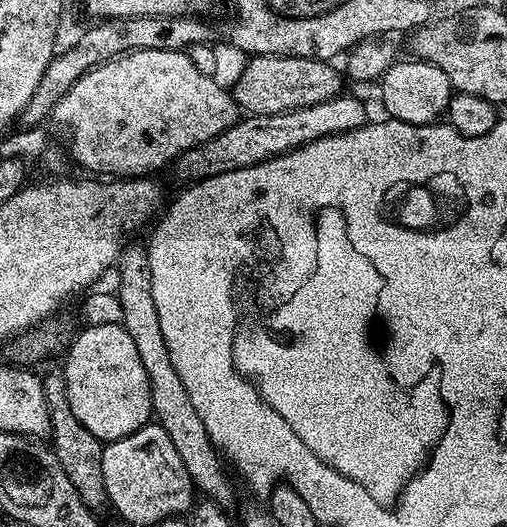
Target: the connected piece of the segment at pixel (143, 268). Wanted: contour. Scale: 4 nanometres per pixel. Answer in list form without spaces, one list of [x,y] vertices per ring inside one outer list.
[[[123,244],[116,262],[116,273],[117,269],[116,296],[122,312],[120,324],[128,331],[128,335],[132,335],[132,344],[140,355],[140,363],[144,363],[144,371],[150,384],[153,420],[160,427],[164,427],[164,431],[168,431],[168,439],[172,439],[188,471],[190,482],[201,496],[223,507],[230,507],[234,501],[234,485],[222,467],[223,458],[219,450],[214,448],[204,427],[204,419],[200,419],[196,407],[192,407],[192,399],[188,399],[188,391],[184,388],[180,375],[176,375],[176,367],[172,367],[172,355],[168,355],[168,343],[164,343],[164,335],[160,331],[160,315],[156,315],[156,303],[152,299],[152,275],[147,246]]]

